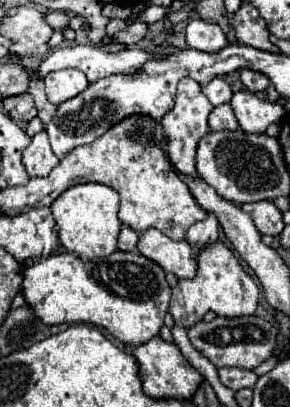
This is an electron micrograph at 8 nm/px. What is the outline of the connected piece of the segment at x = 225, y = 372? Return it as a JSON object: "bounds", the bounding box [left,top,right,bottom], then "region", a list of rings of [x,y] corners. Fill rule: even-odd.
{"bounds":[218,367,256,391],"region":[[[222,367],[218,369],[220,373],[220,381],[222,385],[226,385],[228,389],[232,391],[238,391],[238,389],[244,389],[244,387],[254,387],[256,383],[256,375],[254,371],[248,371],[248,369],[236,369],[236,367]]]}

